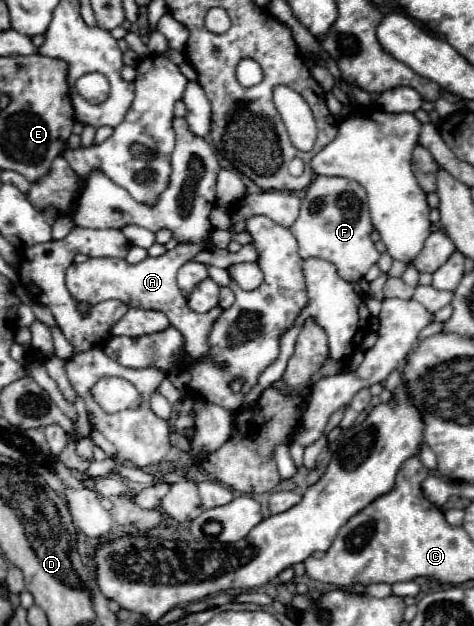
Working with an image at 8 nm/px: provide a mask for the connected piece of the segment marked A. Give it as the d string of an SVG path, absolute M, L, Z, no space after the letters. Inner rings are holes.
M179 243L175 249L167 251L161 257L147 257L141 263L129 265L125 259L87 259L85 263L73 263L67 269L67 277L65 277L65 285L69 289L69 293L77 299L77 301L85 301L85 303L101 303L107 299L117 299L123 301L129 307L139 307L139 309L157 309L163 311L171 325L175 329L179 329L179 333L183 333L183 349L189 355L189 359L199 361L199 359L207 359L209 357L209 333L211 333L211 325L217 321L219 313L223 313L221 307L211 309L209 313L193 313L187 307L187 299L181 299L181 291L177 287L177 271L183 263L191 261L193 255L197 255L199 251L203 251L205 245L193 245L193 243Z

